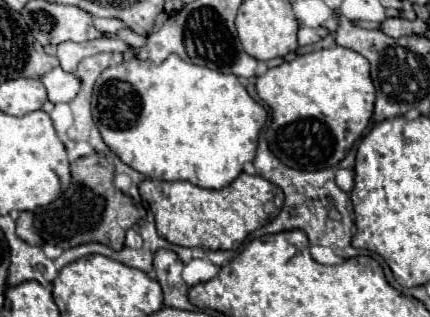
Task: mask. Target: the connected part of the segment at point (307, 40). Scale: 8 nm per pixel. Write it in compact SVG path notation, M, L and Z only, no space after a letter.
M300 28L298 30L298 44L306 46L306 44L314 44L318 40L322 40L328 34L326 28Z

